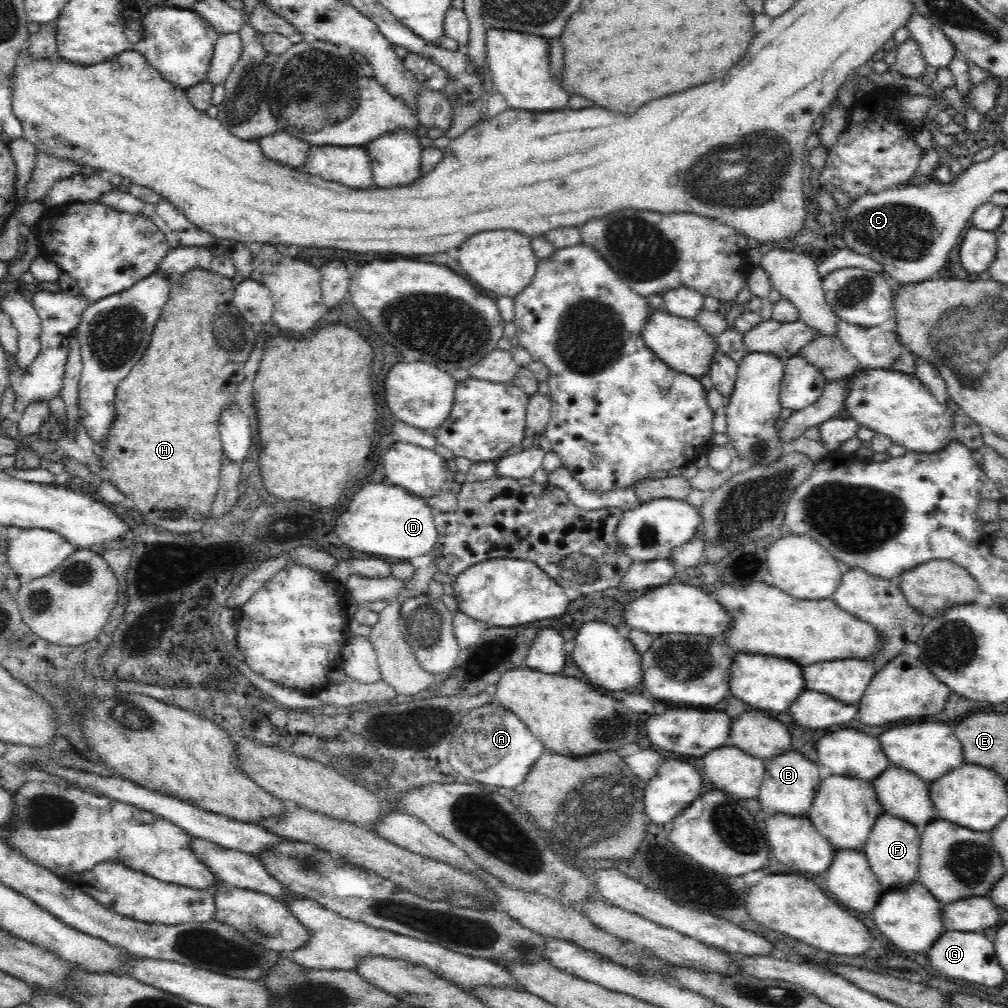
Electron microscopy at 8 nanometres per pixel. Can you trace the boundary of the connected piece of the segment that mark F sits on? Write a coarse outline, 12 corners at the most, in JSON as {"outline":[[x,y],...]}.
{"outline":[[878,816],[862,851],[883,890],[916,880],[920,835]]}

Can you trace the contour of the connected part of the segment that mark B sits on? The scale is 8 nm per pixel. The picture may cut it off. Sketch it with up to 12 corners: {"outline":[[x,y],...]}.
{"outline":[[800,752],[763,759],[768,815],[808,811],[825,772]]}

